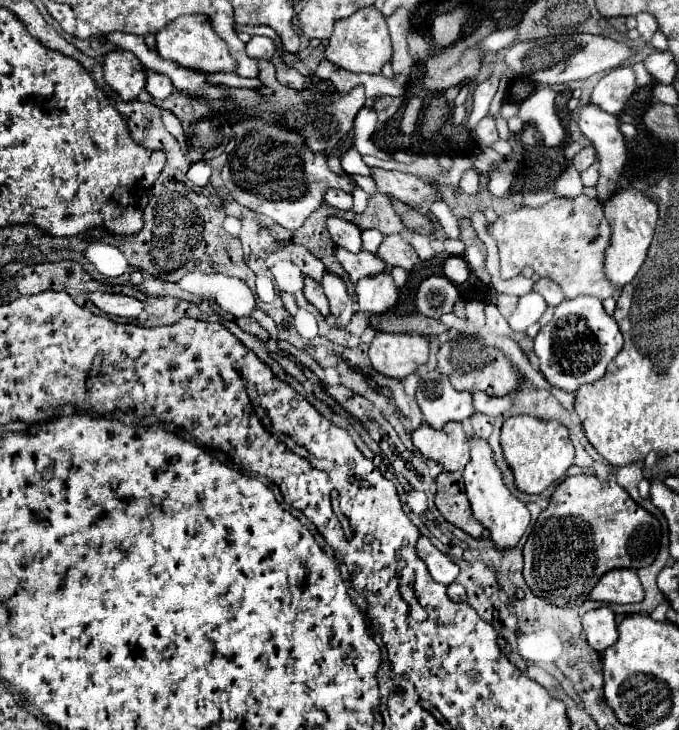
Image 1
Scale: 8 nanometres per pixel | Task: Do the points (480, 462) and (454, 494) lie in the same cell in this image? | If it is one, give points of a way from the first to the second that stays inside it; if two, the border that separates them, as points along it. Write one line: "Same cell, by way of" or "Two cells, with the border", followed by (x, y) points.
Two cells, with the border (463, 471), (465, 491), (468, 500), (471, 504), (473, 517), (476, 518), (476, 520), (480, 522), (480, 524), (485, 528), (486, 534)

